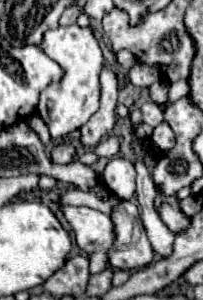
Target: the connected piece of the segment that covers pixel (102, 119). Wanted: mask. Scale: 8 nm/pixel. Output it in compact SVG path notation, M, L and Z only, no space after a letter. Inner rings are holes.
M104 68L100 74L102 84L102 96L100 96L100 108L98 112L80 128L82 132L82 144L96 146L102 136L112 132L114 128L114 114L116 114L116 98L118 98L118 84L114 78L114 70Z

